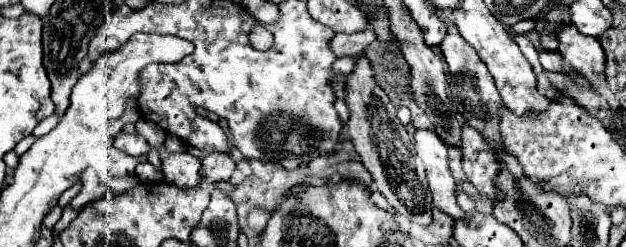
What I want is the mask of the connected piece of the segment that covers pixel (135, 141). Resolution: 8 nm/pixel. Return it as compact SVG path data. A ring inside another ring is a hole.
M124 131L116 135L114 147L120 149L120 151L124 151L124 153L128 153L128 155L134 155L134 157L146 155L148 149L150 149L148 141L142 135L138 135L138 133L132 133L130 135L130 133L124 133Z

